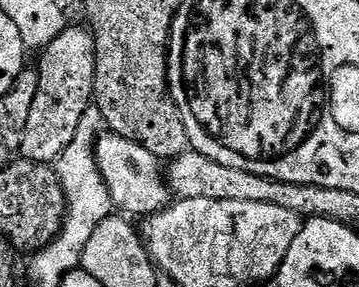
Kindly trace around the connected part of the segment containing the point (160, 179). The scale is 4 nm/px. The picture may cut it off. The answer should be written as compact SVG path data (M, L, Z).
M106 132L97 141L97 166L103 175L103 183L107 183L114 206L122 214L148 215L169 208L171 192L162 162L155 155L151 155L147 147L120 137L118 133Z

